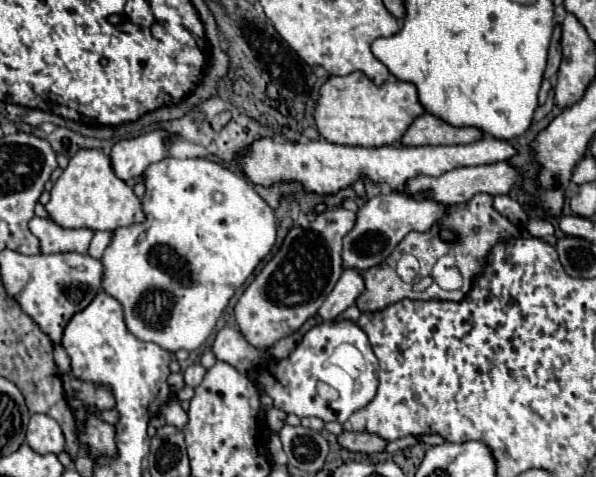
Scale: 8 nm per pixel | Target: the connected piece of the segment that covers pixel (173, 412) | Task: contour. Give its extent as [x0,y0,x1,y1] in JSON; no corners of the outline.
[161,401,189,429]

